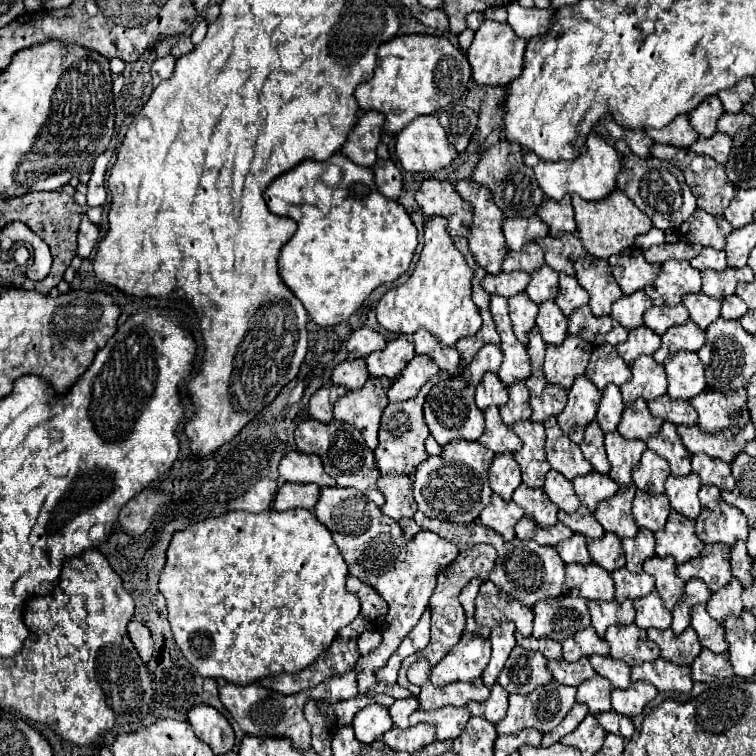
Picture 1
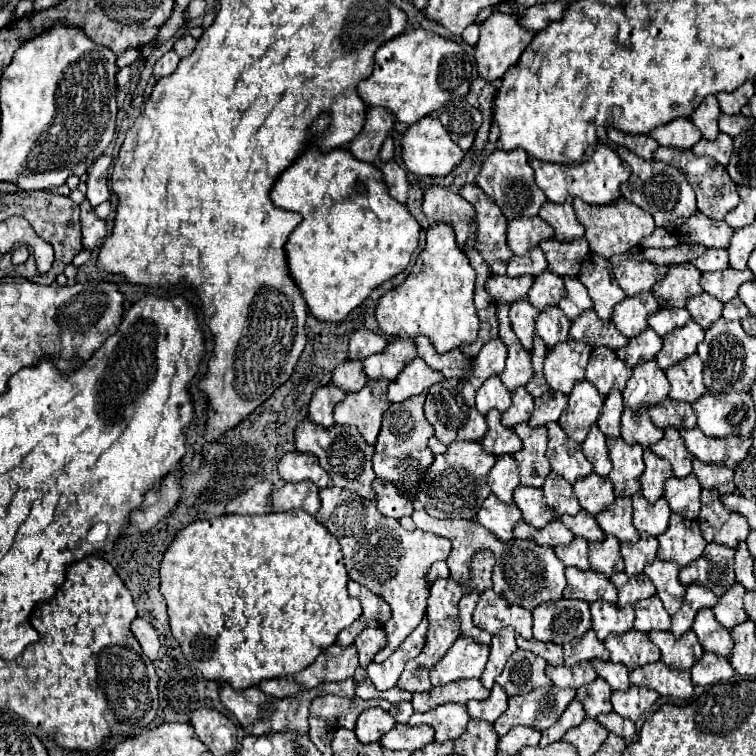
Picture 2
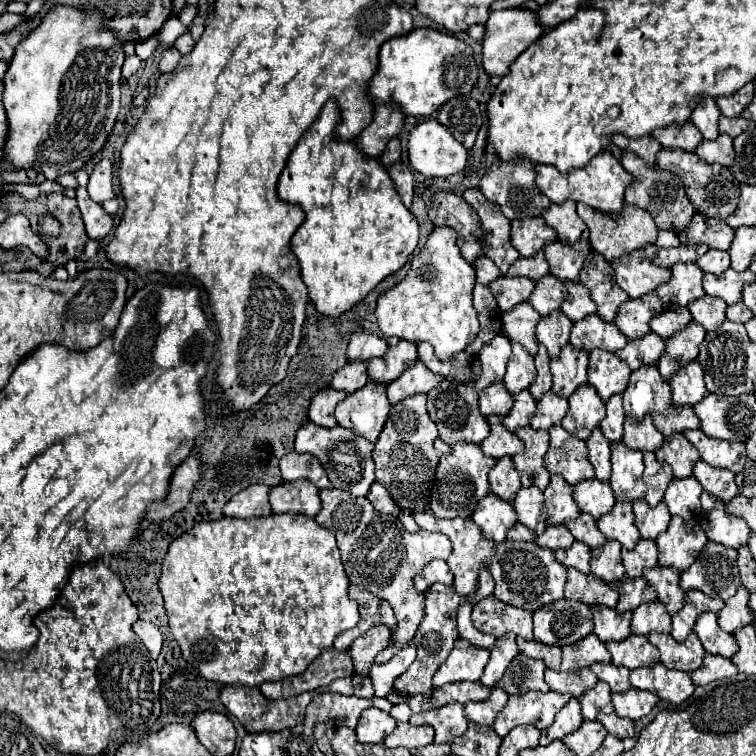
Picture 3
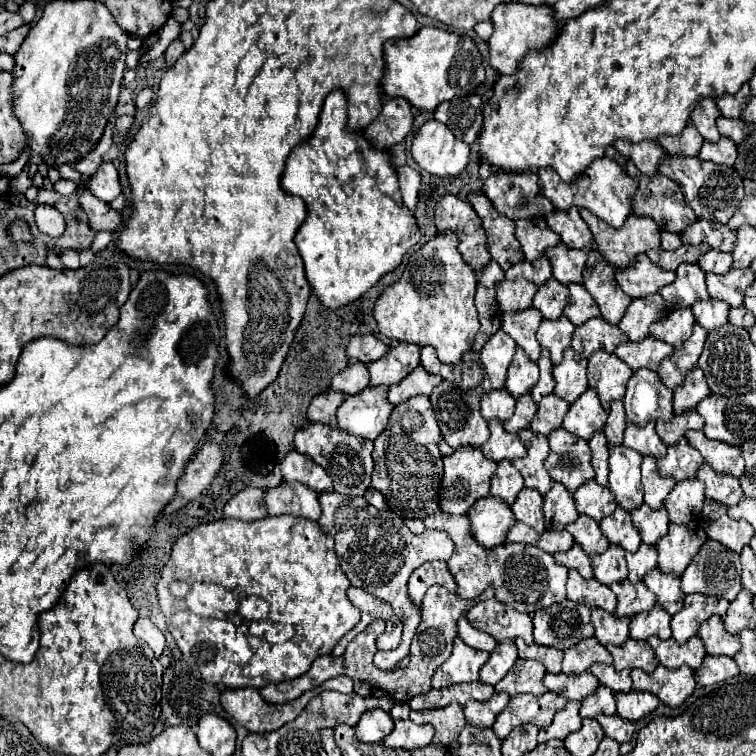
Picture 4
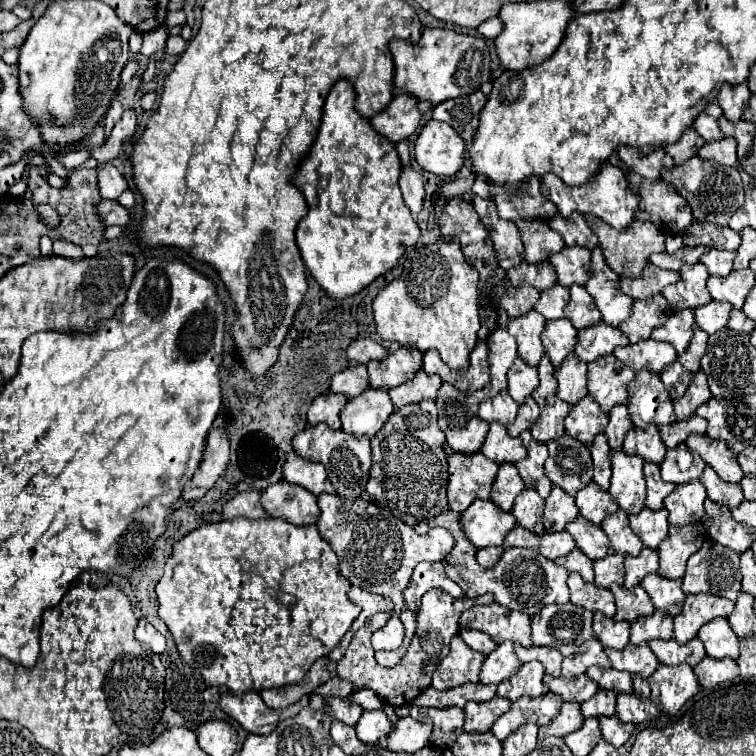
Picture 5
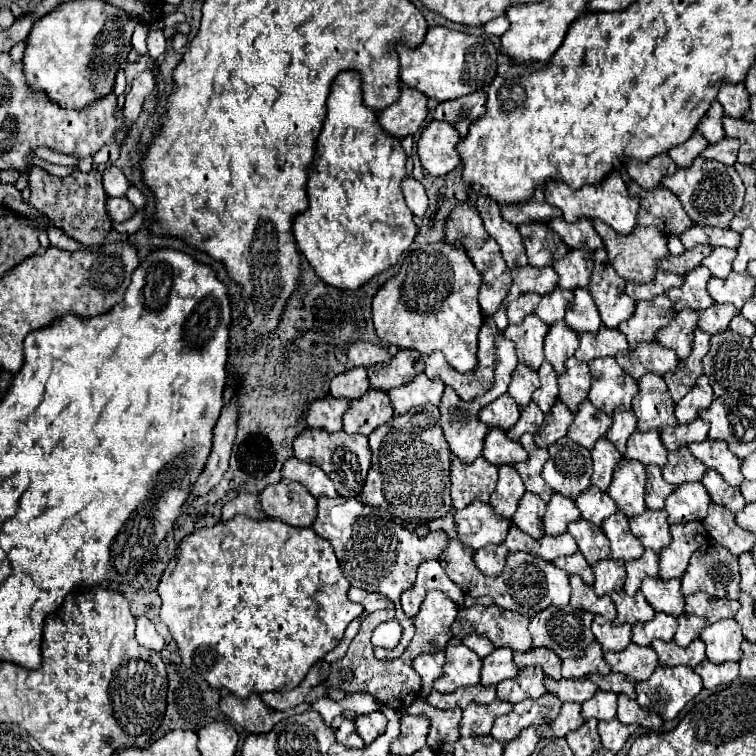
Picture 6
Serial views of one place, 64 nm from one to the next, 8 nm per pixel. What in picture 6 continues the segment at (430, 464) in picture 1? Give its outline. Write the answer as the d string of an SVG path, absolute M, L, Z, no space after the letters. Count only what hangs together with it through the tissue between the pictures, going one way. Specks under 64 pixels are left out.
M478 456L472 464L454 458L450 468L452 506L456 510L462 510L472 500L488 502L490 494L494 492L496 480L498 480L498 466L488 464L482 456Z

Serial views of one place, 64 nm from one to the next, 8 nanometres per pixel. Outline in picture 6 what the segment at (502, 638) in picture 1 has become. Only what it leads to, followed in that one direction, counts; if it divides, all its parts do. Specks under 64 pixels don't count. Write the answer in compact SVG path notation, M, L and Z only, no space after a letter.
M496 648L490 656L484 658L482 666L482 686L500 684L506 678L516 678L518 666L512 660L512 648Z

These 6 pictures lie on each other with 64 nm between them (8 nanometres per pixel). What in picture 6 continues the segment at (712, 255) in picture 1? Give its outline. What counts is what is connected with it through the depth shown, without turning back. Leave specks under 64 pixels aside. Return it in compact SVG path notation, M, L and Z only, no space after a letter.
M712 248L712 254L702 262L702 266L706 266L712 276L716 278L724 278L732 272L732 260L736 256L736 250L730 248Z

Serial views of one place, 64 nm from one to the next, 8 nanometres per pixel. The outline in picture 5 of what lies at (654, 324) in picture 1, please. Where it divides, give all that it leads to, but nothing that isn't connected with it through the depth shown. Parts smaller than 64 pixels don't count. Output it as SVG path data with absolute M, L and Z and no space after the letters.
M680 310L680 312L672 314L666 320L666 324L654 328L652 338L672 344L676 348L676 352L684 352L684 348L688 346L692 334L694 334L692 326L694 326L694 312L692 310Z

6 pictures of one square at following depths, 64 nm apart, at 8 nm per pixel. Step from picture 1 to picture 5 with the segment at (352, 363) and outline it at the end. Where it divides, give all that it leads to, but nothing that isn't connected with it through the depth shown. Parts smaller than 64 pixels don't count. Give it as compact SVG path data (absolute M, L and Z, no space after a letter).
M358 364L358 366L350 366L342 372L338 372L336 376L332 376L332 392L340 392L346 398L354 398L358 394L362 394L368 388L368 372L366 366Z

